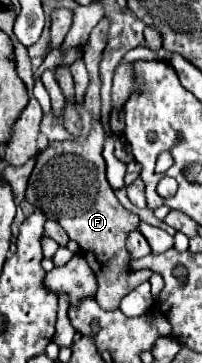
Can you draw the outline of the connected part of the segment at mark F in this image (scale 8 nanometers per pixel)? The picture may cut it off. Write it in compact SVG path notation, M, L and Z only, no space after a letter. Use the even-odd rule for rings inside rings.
M101 20L93 30L83 46L83 58L89 70L89 88L85 90L81 106L91 112L91 132L85 138L71 138L63 142L51 142L43 152L37 154L37 162L33 168L33 174L27 184L27 200L39 208L45 218L55 220L61 224L61 228L67 232L71 240L79 244L79 252L91 266L91 270L97 276L97 302L105 310L119 308L119 302L125 294L129 294L133 288L137 288L141 282L149 280L149 270L133 270L129 268L129 252L125 248L125 238L131 230L139 226L139 216L125 210L119 200L113 194L113 188L109 186L105 178L105 160L101 156L103 152L103 118L101 118L101 100L99 100L99 58L101 50L107 42L107 20ZM67 154L67 172L63 174L63 168L57 168L57 156Z

